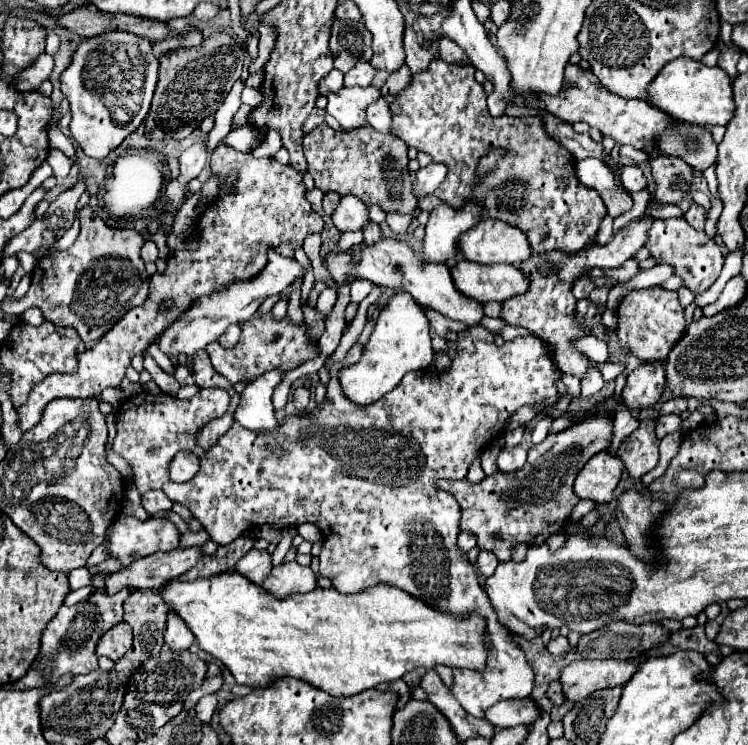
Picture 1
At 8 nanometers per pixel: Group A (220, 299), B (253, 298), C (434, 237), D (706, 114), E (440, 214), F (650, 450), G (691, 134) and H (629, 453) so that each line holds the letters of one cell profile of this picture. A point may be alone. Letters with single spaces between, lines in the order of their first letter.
A B
C E
D
F H
G

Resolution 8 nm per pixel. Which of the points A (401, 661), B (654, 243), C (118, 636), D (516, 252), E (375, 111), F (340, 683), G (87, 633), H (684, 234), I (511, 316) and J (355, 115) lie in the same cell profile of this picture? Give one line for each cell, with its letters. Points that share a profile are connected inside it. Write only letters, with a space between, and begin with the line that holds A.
A F
B H
C
D
E
G
I
J

